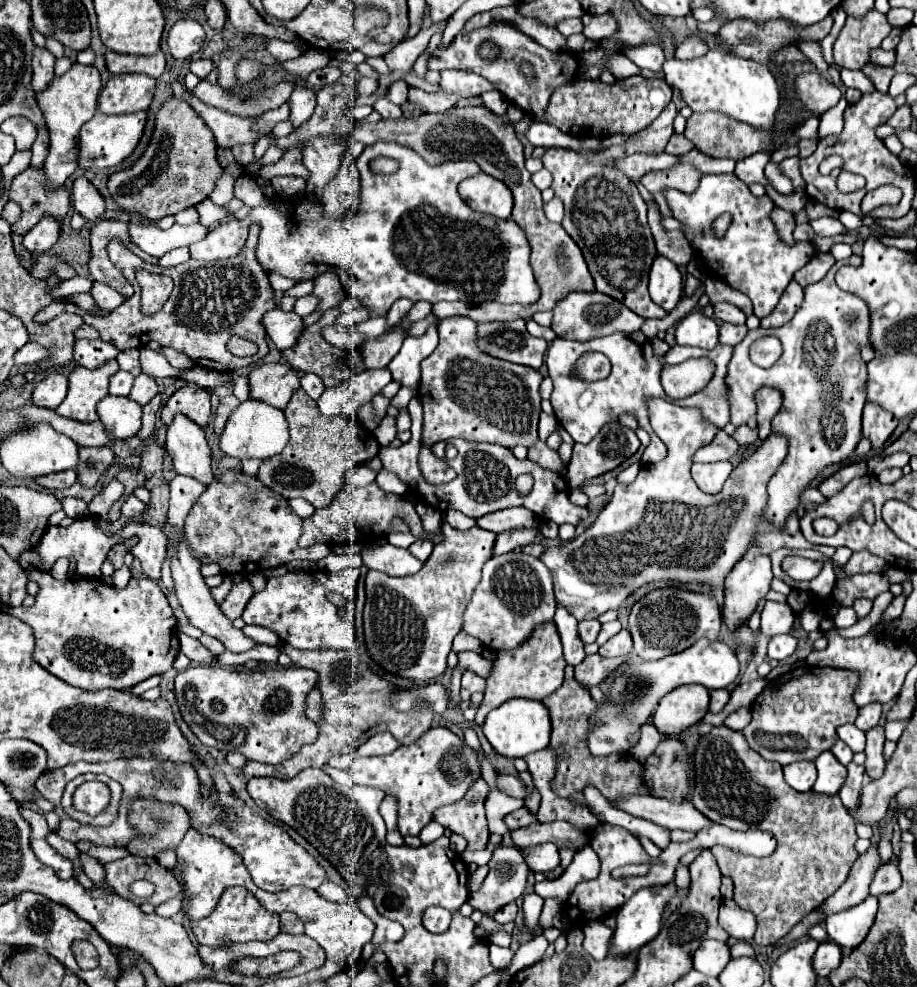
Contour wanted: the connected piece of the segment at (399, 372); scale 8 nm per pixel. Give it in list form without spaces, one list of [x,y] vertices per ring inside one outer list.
[[[430,327],[420,337],[408,337],[404,339],[402,349],[388,365],[392,379],[398,381],[402,387],[416,389],[420,383],[420,361],[432,353],[438,345],[438,333],[436,327]]]

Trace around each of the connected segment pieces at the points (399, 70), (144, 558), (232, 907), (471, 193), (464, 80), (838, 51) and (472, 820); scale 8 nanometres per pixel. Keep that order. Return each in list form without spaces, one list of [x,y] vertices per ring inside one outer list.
[[[440,21],[440,23],[434,23],[432,27],[428,29],[420,29],[420,33],[414,37],[414,39],[406,39],[404,43],[398,43],[396,47],[392,47],[392,51],[388,51],[384,55],[384,61],[386,65],[392,69],[392,75],[390,77],[380,77],[380,85],[378,91],[370,95],[370,97],[357,97],[356,105],[371,105],[373,106],[376,99],[380,95],[385,95],[388,91],[388,85],[396,79],[402,79],[402,75],[406,71],[412,69],[414,61],[418,59],[418,55],[426,49],[426,43],[430,41],[430,37],[438,31],[444,31],[446,29],[446,21]]]
[[[130,521],[126,523],[122,529],[130,529],[128,533],[134,533],[140,537],[138,545],[134,545],[132,549],[128,549],[128,553],[132,553],[136,559],[140,559],[142,563],[142,571],[158,581],[160,579],[160,569],[166,557],[166,537],[158,527],[152,527],[148,523],[138,523],[138,521]]]
[[[230,887],[222,893],[216,909],[202,921],[194,921],[194,935],[200,945],[226,945],[232,941],[266,941],[278,935],[280,921],[276,913],[266,911],[256,897],[242,887]]]
[[[486,173],[464,179],[458,185],[460,197],[476,211],[488,213],[500,219],[508,219],[512,213],[512,191],[498,179]]]
[[[442,71],[440,75],[444,91],[438,93],[438,98],[430,98],[428,93],[418,89],[410,93],[410,101],[420,105],[424,113],[443,113],[464,97],[476,97],[492,89],[492,83],[472,71]]]
[[[876,9],[868,11],[862,19],[852,21],[856,21],[858,29],[850,31],[850,27],[846,27],[842,31],[844,35],[838,35],[834,43],[834,63],[844,69],[861,70],[870,61],[870,51],[882,45],[882,39],[892,27],[886,21],[886,15]]]
[[[478,779],[468,789],[468,795],[458,803],[436,809],[434,819],[448,831],[462,835],[468,841],[468,849],[484,849],[488,839],[488,823],[484,815],[484,799],[488,795],[488,785]]]

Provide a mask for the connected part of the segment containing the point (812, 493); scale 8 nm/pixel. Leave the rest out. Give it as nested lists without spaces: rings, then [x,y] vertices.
[[[809,487],[807,488],[805,491],[803,491],[802,495],[801,495],[801,501],[800,504],[798,505],[798,509],[796,511],[798,518],[802,519],[802,517],[804,516],[805,513],[805,505],[808,502],[813,502],[813,503],[817,503],[817,504],[822,504],[824,502],[826,502],[826,497],[824,497],[822,495],[822,493],[820,493],[820,491],[818,491],[817,488],[815,487]]]

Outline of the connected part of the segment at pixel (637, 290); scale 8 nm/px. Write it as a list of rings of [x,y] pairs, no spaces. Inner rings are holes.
[[[670,101],[666,109],[634,139],[629,139],[618,147],[596,153],[590,161],[582,159],[572,149],[548,149],[542,157],[544,167],[552,173],[552,189],[564,201],[562,227],[582,249],[588,269],[594,277],[596,291],[610,295],[624,303],[628,309],[640,317],[662,319],[668,313],[658,307],[648,295],[648,273],[658,257],[656,243],[646,219],[646,203],[634,183],[624,173],[618,173],[608,165],[612,159],[622,159],[634,153],[661,153],[670,139],[672,121],[678,115],[676,105]]]

